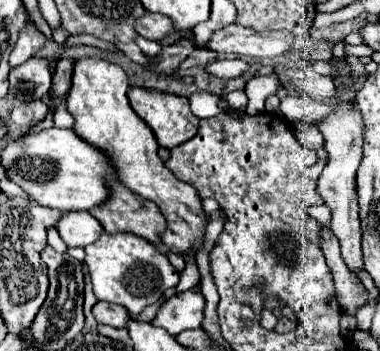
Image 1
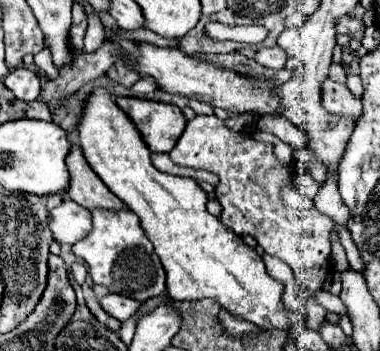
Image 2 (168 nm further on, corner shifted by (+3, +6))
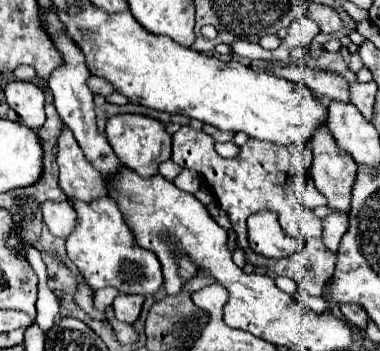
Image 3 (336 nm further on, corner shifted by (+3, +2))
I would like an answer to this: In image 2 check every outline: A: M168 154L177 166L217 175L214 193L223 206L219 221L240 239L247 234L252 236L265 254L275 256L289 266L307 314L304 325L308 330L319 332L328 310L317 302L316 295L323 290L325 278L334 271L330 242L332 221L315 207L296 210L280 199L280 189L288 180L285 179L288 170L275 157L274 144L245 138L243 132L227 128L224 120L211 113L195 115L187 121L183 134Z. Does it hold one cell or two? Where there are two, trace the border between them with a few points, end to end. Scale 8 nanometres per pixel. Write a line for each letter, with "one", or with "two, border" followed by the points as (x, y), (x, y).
A: one

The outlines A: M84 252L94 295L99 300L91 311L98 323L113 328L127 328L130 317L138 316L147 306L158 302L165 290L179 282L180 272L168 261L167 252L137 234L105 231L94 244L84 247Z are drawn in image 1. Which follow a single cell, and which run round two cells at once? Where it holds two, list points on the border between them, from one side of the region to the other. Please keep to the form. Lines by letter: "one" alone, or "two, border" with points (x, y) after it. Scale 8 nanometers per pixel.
A: two, border (99, 301), (103, 300), (122, 305), (131, 316)

